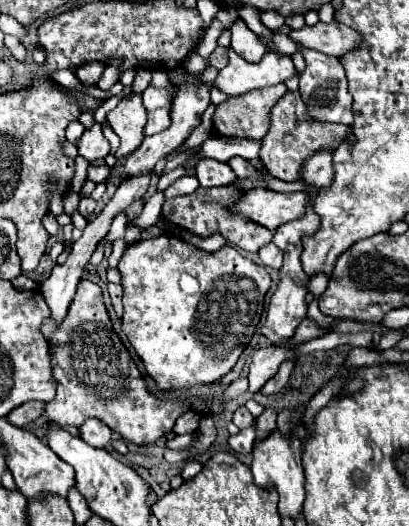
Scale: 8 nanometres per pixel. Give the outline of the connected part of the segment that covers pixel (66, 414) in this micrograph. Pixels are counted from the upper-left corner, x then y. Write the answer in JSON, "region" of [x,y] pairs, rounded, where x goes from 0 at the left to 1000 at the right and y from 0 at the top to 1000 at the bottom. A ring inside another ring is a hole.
{"region":[[[200,530],[156,618],[127,625],[127,610],[108,610],[103,633],[127,656],[137,656],[137,671],[127,671],[127,709],[142,740],[137,755],[112,766],[112,793],[122,800],[196,812],[215,793],[240,793],[274,819],[293,823],[298,835],[362,846],[416,823],[425,800],[460,781],[460,770],[440,762],[396,762],[362,747],[333,690],[274,629],[249,553],[235,538]]]}

